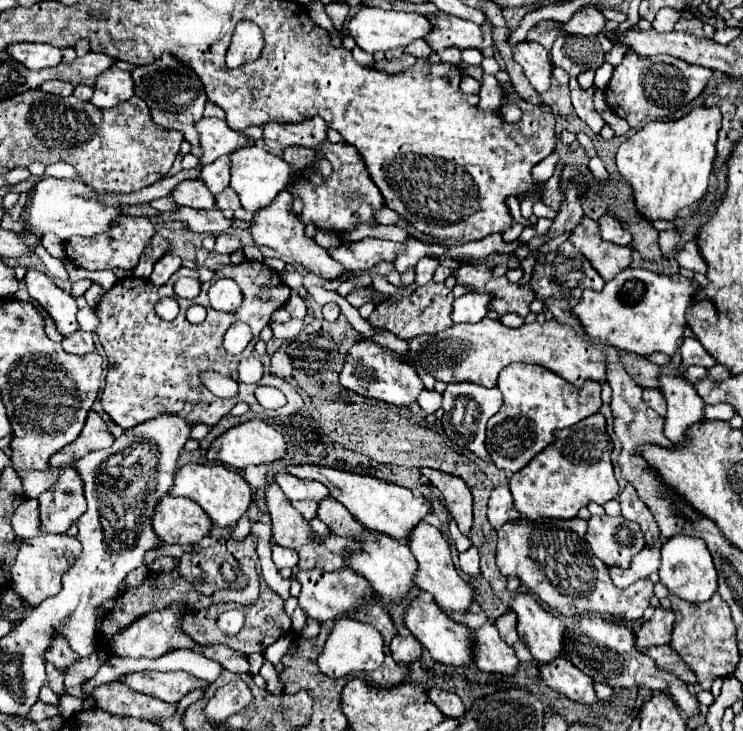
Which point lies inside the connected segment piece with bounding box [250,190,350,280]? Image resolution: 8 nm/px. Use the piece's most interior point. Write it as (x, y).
(276, 226)

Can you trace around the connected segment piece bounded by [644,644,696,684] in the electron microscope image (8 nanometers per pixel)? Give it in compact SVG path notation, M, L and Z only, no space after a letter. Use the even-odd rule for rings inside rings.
M666 644L664 646L654 646L650 650L644 650L644 654L650 656L660 670L672 672L674 676L678 676L686 684L696 684L694 672L682 662L682 658L670 646L666 646Z

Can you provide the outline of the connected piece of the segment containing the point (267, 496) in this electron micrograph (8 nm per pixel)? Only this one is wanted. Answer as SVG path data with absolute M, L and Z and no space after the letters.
M276 482L268 484L266 490L264 490L264 500L268 504L268 512L270 512L270 518L272 518L272 536L274 536L274 542L278 546L286 546L286 548L292 548L300 554L300 570L312 570L312 568L320 568L320 570L326 570L326 572L334 572L334 570L340 570L344 568L344 560L342 560L342 554L348 550L350 546L350 540L348 538L342 538L342 536L336 536L336 534L328 534L328 536L318 536L308 520L302 518L302 514L292 508L290 500L284 496L284 492L280 490L280 486Z

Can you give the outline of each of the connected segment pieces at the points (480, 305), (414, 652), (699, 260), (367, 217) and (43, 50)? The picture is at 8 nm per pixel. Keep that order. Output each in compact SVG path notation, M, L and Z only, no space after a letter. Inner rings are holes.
M470 292L454 300L454 312L452 320L458 322L480 322L488 314L490 294L478 294Z
M396 634L392 638L392 642L390 642L390 652L392 652L392 658L396 662L410 664L410 662L420 660L422 646L420 646L420 642L414 636L400 636L400 634Z
M694 240L682 244L674 258L676 258L676 262L678 262L680 268L686 268L686 270L692 270L692 272L706 274L706 262L704 262L704 258L700 256L698 246L696 246Z
M324 142L318 150L286 148L282 152L282 158L292 166L292 170L302 172L310 166L316 152L322 152L330 160L334 172L328 176L328 180L322 186L314 186L310 180L308 182L302 180L302 182L296 182L288 188L294 196L300 196L304 200L304 210L300 214L300 220L304 224L314 222L316 228L332 230L332 232L350 232L360 222L376 224L374 222L374 212L384 206L384 198L382 198L380 190L376 188L376 184L372 182L364 160L362 160L362 156L358 154L358 150L354 146L350 146L346 142L342 142L342 144Z
M20 42L20 44L10 44L6 52L30 70L42 70L48 66L56 66L62 60L62 50L48 46L48 44Z

